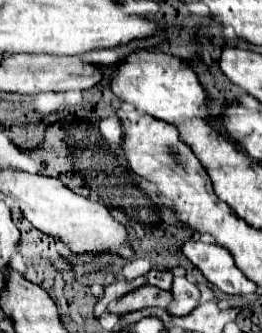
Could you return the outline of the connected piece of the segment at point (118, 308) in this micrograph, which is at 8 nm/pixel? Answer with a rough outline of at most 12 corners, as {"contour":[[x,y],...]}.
{"contour":[[139,286],[121,296],[109,312],[125,314],[147,306],[165,308],[173,300],[169,290]]}

